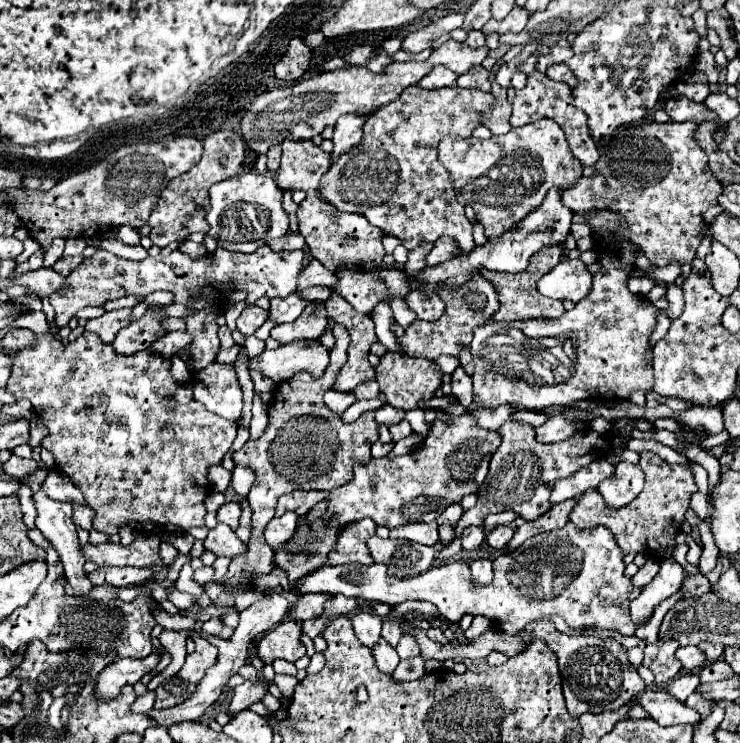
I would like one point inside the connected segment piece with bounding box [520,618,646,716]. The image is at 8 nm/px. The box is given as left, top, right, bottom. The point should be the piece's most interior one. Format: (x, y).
(596, 675)

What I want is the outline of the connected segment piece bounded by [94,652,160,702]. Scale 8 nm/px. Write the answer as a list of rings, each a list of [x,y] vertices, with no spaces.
[[[152,652],[146,658],[120,658],[116,664],[110,664],[98,674],[94,694],[98,700],[114,700],[122,686],[136,684],[144,674],[152,672],[158,664],[158,654]]]

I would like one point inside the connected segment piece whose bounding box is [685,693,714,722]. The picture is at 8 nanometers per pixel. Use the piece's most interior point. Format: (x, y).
(695, 701)

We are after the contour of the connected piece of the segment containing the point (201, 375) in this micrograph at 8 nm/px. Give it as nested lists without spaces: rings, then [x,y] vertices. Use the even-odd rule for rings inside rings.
[[[210,364],[196,372],[196,380],[192,384],[194,400],[204,404],[210,412],[238,422],[242,414],[242,388],[238,384],[238,376],[232,364]]]

